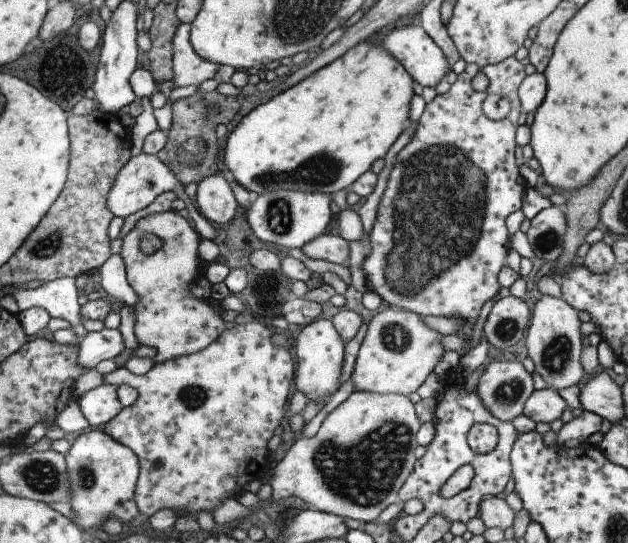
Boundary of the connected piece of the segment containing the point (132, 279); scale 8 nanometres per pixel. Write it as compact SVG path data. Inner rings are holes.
M173 210L139 219L122 239L119 255L124 263L126 280L139 297L133 306L134 336L138 344L155 349L152 358L154 364L197 353L213 343L225 330L225 323L219 315L221 308L213 307L209 299L206 302L203 298L193 297L189 291L189 285L196 282L199 273L199 239L193 227ZM147 233L155 235L162 242L161 247L150 255L139 251L139 239Z

